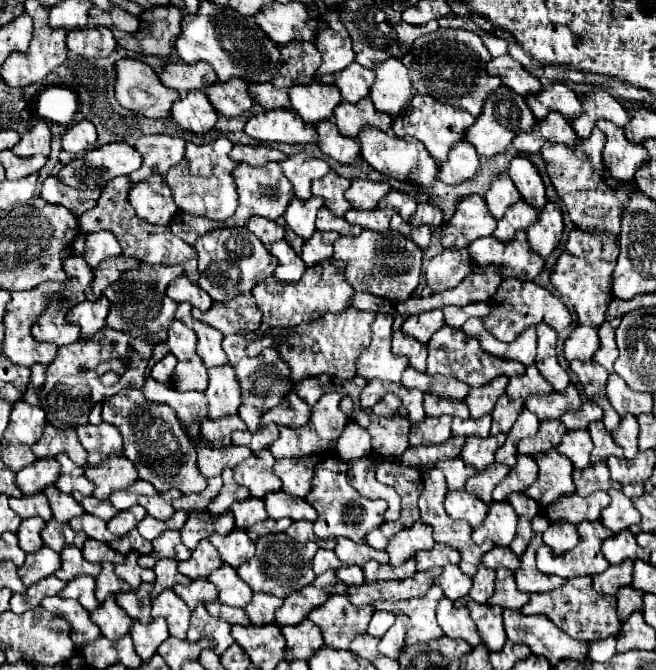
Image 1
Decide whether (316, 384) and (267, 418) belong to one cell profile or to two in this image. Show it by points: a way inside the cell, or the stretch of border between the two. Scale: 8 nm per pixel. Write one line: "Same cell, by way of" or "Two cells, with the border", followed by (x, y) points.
Two cells, with the border (295, 392), (298, 394), (298, 397), (300, 397), (300, 399), (303, 399), (308, 405), (312, 406)

